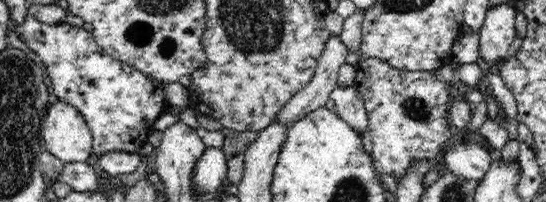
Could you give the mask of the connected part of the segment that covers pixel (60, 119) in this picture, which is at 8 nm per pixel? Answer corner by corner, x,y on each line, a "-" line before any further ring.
62,99
47,108
41,125
41,140
44,148
65,163
84,163
93,156
92,131
84,115

